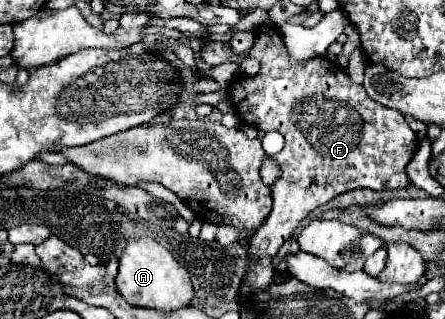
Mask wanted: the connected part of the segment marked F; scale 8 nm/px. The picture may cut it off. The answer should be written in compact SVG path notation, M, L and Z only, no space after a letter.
M260 26L258 32L254 32L254 46L246 54L232 52L230 44L206 44L204 50L200 50L200 58L210 66L226 60L236 64L242 64L246 58L258 60L258 74L236 76L228 86L230 102L246 124L264 132L276 130L286 140L284 148L272 156L280 168L280 178L270 186L274 208L250 238L250 264L240 290L240 298L246 300L254 292L270 286L274 278L272 258L312 210L356 188L406 188L406 164L414 156L418 140L400 112L374 104L364 86L354 84L346 70L326 56L302 62L290 58L274 26Z

